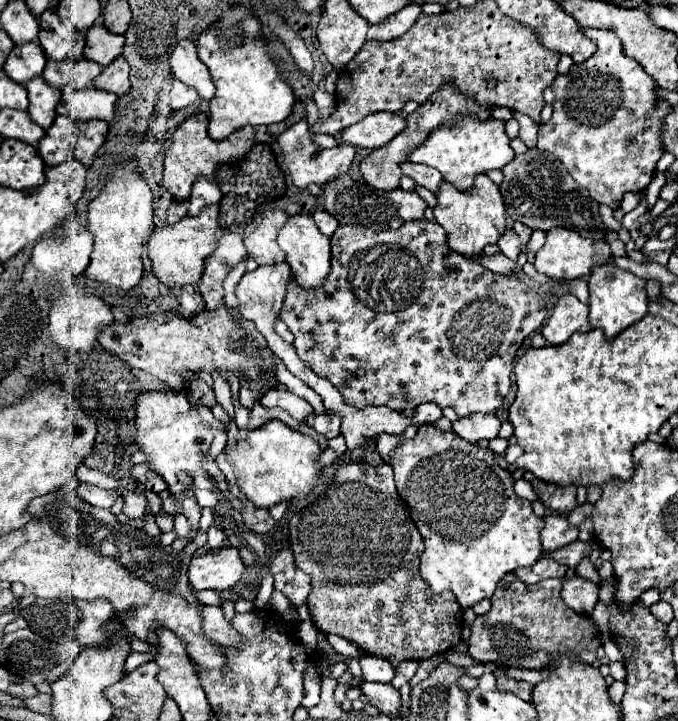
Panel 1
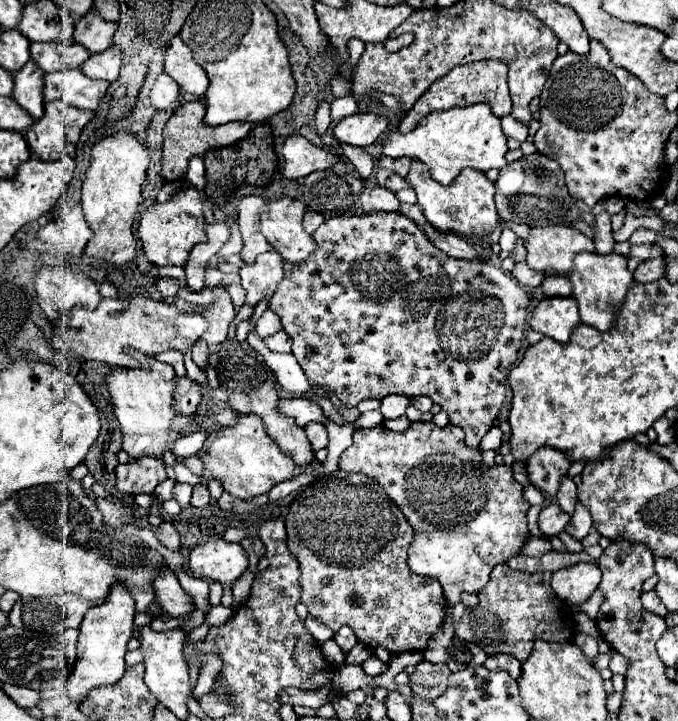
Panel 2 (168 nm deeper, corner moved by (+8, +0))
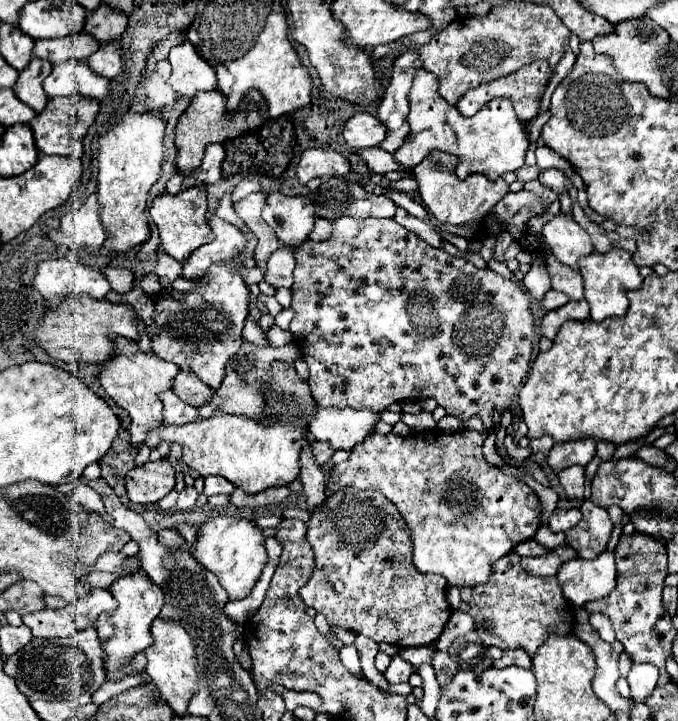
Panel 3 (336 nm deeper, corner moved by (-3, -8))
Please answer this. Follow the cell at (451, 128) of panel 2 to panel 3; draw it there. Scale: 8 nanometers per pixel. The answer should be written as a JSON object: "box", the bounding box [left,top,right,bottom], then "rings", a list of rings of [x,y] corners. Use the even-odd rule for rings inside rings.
{"box":[393,68,529,180],"rings":[[[423,68],[415,70],[413,88],[409,90],[411,132],[405,138],[403,146],[393,154],[395,162],[399,162],[405,168],[413,168],[431,150],[457,154],[459,164],[455,172],[461,180],[467,174],[475,174],[475,172],[487,174],[489,180],[497,180],[505,172],[515,172],[523,166],[523,158],[529,148],[529,136],[527,136],[525,124],[517,118],[511,100],[497,98],[491,104],[483,106],[475,116],[465,118],[459,114],[455,106],[443,100],[437,90],[439,90],[439,80],[435,74]]]}

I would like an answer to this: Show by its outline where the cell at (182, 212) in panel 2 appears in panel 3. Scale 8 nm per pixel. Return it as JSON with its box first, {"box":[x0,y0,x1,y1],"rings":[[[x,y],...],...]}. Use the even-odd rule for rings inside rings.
{"box":[151,186,213,262],"rings":[[[193,186],[187,188],[175,196],[171,194],[163,194],[157,196],[153,200],[153,208],[151,208],[151,218],[155,220],[157,228],[159,228],[159,238],[161,238],[161,248],[173,256],[175,260],[183,262],[187,260],[187,256],[213,240],[213,232],[207,224],[207,194],[205,194],[205,186]]]}

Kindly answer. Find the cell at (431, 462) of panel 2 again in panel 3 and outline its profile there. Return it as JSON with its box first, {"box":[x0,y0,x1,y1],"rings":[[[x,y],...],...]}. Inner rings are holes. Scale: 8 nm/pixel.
{"box":[331,430,539,586],"rings":[[[441,430],[415,432],[411,436],[395,434],[371,434],[359,448],[351,450],[349,460],[331,468],[331,492],[345,486],[357,490],[377,490],[389,502],[393,502],[405,520],[413,542],[413,564],[423,574],[441,574],[451,586],[475,586],[485,584],[491,576],[493,562],[509,554],[515,544],[533,538],[539,528],[537,496],[521,480],[505,476],[497,466],[491,466],[483,458],[483,436],[475,430],[457,430],[445,434]]]}

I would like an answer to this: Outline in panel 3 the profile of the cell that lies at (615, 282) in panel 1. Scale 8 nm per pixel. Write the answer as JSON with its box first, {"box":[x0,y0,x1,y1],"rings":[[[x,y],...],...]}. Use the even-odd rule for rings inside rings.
{"box":[579,250,643,322],"rings":[[[611,250],[605,254],[593,252],[589,256],[583,256],[579,260],[579,272],[585,280],[585,300],[591,306],[591,320],[595,322],[601,322],[613,316],[623,316],[629,306],[629,300],[625,296],[627,290],[637,290],[643,282],[639,268],[633,264],[631,252],[627,250]]]}

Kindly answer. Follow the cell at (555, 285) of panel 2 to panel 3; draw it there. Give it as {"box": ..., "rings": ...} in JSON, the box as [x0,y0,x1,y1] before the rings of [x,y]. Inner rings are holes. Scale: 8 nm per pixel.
{"box":[539,290,569,312],"rings":[[[549,290],[549,292],[545,294],[545,298],[543,298],[539,304],[541,304],[543,310],[549,312],[549,310],[555,310],[555,308],[567,304],[567,302],[569,302],[569,296],[567,296],[567,294],[561,294],[561,292],[553,292],[553,290]]]}

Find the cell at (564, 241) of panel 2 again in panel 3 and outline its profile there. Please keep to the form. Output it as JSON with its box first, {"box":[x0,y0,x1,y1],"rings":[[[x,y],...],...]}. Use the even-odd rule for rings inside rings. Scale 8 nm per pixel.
{"box":[543,212,593,270],"rings":[[[559,212],[543,226],[543,238],[559,262],[577,270],[577,260],[593,252],[589,234],[573,220],[571,214]]]}

